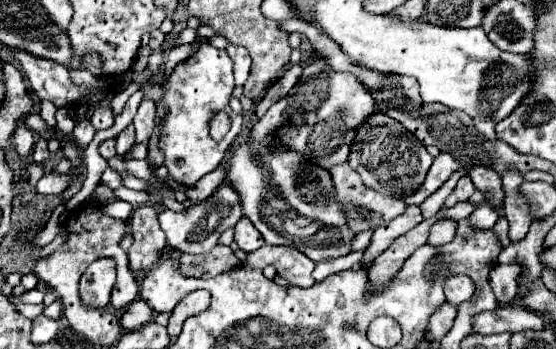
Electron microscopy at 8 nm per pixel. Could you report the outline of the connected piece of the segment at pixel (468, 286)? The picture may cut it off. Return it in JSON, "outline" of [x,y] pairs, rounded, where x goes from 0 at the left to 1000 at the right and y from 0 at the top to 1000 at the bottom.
{"outline":[[[815,791],[800,808],[800,848],[811,877],[826,877],[833,865],[844,865],[854,842],[854,814],[840,791]]]}

